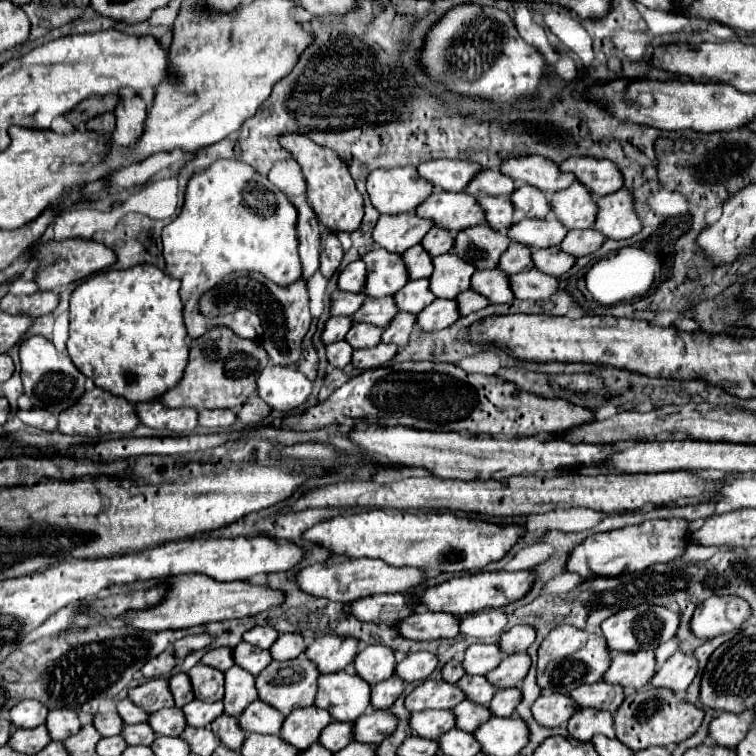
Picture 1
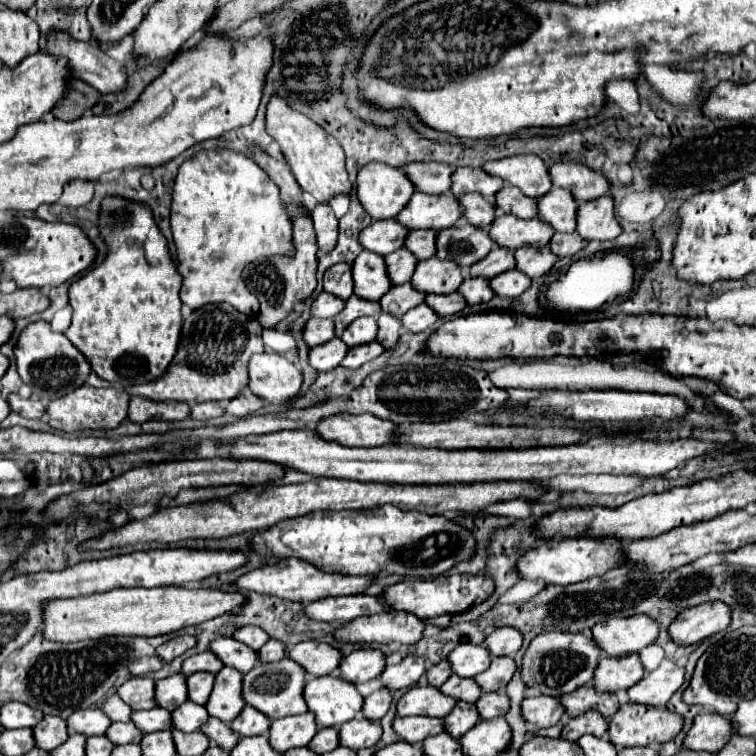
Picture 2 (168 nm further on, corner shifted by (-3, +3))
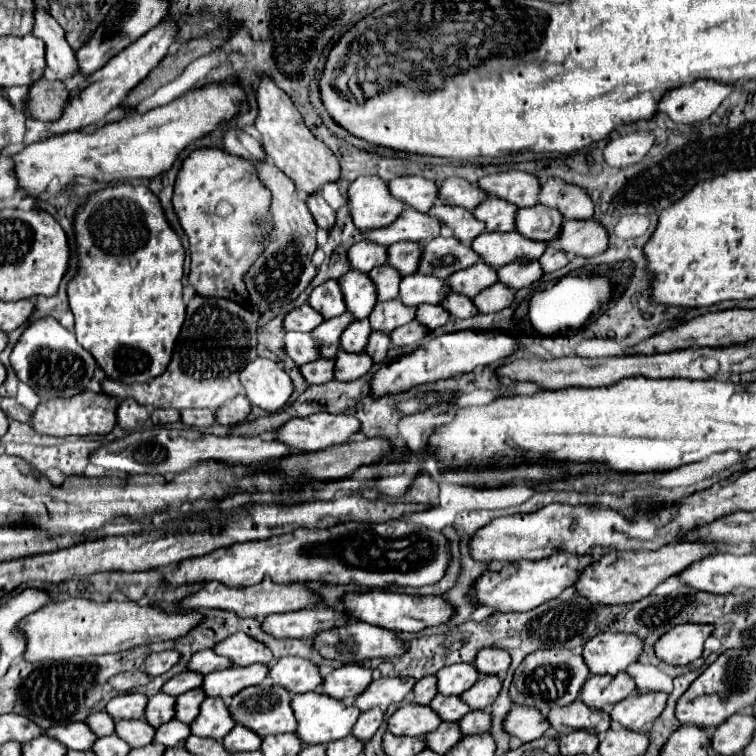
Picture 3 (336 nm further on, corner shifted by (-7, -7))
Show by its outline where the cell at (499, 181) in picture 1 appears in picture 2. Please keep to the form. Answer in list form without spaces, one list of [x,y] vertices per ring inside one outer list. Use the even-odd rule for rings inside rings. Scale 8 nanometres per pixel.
[[[456,168],[452,174],[452,188],[450,192],[454,196],[468,194],[468,192],[480,192],[484,198],[492,200],[494,194],[502,188],[502,180],[496,176],[486,174],[482,168]]]

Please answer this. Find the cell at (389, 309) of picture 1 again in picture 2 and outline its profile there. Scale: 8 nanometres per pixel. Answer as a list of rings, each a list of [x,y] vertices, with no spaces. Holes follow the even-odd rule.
[[[352,296],[344,302],[344,310],[340,314],[336,314],[334,318],[334,324],[336,324],[336,338],[340,338],[340,334],[344,332],[344,328],[360,318],[360,316],[376,316],[380,314],[380,304],[378,302],[368,302],[368,300],[362,300],[358,296]]]

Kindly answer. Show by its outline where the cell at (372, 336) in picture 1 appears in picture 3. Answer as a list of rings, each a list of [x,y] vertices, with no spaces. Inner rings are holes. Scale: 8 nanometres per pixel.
[[[366,318],[352,322],[352,324],[344,330],[344,336],[340,336],[342,350],[344,350],[344,352],[352,352],[352,354],[364,352],[366,346],[368,346],[370,332],[372,332],[372,328],[370,328],[370,322],[368,322]]]

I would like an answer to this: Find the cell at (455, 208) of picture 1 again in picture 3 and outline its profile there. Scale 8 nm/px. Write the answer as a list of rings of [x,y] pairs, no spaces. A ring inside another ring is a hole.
[[[406,208],[404,214],[400,214],[390,226],[372,230],[370,240],[382,246],[392,246],[400,240],[412,240],[412,242],[428,242],[436,236],[440,236],[442,222],[430,214],[422,214],[414,208]]]

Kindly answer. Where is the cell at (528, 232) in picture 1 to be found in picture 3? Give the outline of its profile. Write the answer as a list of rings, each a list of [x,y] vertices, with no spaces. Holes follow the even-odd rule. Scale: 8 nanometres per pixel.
[[[484,232],[474,242],[472,248],[490,266],[500,268],[516,260],[540,260],[546,252],[546,244],[526,240],[520,232]]]

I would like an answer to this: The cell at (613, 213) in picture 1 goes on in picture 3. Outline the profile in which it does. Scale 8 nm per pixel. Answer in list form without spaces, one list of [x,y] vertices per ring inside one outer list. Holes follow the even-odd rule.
[[[594,218],[566,220],[560,236],[546,244],[556,246],[572,256],[596,256],[608,248],[608,230]]]

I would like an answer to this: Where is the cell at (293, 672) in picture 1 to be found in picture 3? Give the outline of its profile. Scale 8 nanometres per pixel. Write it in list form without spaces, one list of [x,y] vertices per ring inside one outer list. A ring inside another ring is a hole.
[[[270,680],[256,684],[256,686],[248,686],[242,692],[238,692],[236,696],[232,696],[230,700],[230,712],[234,716],[236,722],[244,724],[246,728],[254,730],[256,734],[260,734],[262,738],[268,734],[284,734],[284,732],[296,732],[298,722],[296,716],[292,712],[292,696],[284,686],[272,684]]]

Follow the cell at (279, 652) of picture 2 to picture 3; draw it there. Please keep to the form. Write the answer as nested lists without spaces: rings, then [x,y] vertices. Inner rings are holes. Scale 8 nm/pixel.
[[[252,664],[252,666],[244,666],[244,668],[234,666],[228,670],[206,674],[202,688],[204,688],[206,696],[222,696],[224,700],[230,700],[242,688],[264,682],[268,672],[270,672],[268,664]]]

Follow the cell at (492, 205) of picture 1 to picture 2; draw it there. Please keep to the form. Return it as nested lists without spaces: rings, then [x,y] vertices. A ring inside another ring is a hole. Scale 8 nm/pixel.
[[[476,192],[460,196],[458,202],[460,202],[462,210],[464,210],[464,218],[466,218],[472,226],[476,226],[476,228],[480,228],[480,230],[488,230],[488,228],[490,228],[490,224],[492,224],[492,220],[494,220],[494,210],[496,210],[492,202],[488,202],[486,198],[482,198],[482,196],[476,194]]]

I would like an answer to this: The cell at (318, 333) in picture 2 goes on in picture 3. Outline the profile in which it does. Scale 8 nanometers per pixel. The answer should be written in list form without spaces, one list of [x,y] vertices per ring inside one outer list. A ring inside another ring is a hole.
[[[288,332],[286,334],[286,354],[298,364],[308,364],[320,356],[320,340],[312,338],[308,332]]]

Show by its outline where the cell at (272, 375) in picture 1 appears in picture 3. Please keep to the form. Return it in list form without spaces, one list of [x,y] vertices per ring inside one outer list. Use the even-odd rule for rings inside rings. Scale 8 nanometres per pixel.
[[[266,358],[250,362],[244,372],[240,372],[240,382],[250,404],[266,412],[282,410],[294,392],[294,384],[286,370]]]

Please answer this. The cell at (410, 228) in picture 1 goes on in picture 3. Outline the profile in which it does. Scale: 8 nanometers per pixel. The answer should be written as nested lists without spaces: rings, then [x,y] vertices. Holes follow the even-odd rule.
[[[360,240],[348,250],[348,260],[350,260],[352,268],[362,270],[362,272],[370,272],[372,268],[382,266],[388,260],[388,248],[374,244],[374,242]]]

